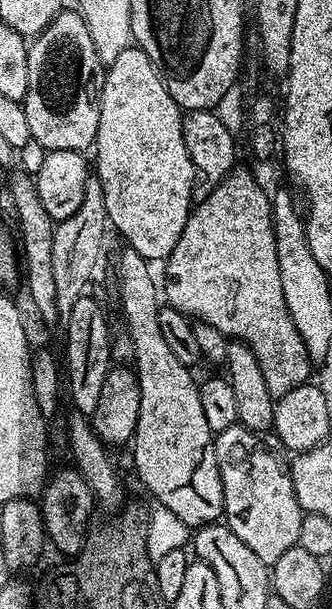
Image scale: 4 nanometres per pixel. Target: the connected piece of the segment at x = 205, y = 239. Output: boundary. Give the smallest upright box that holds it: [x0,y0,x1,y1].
[162,168,314,399]

